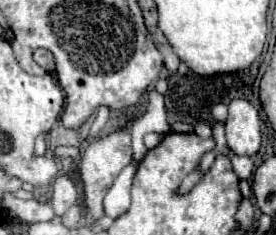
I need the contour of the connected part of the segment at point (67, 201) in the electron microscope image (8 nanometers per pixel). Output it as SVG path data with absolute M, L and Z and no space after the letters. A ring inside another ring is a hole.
M59 176L53 182L53 194L51 194L51 208L57 216L63 216L67 208L71 208L77 202L77 192L73 182L67 176Z

